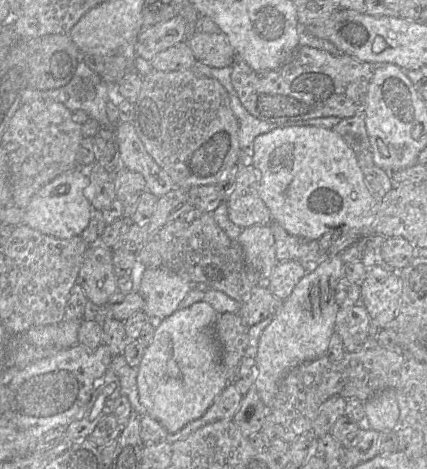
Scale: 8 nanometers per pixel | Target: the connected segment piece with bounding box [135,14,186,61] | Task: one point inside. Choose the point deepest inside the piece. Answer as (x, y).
(158, 37)

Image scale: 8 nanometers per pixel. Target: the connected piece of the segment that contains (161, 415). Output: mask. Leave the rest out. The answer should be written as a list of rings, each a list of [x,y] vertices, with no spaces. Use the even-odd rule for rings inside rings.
[[[201,300],[154,321],[153,339],[145,347],[138,366],[138,395],[146,412],[169,433],[200,418],[228,384],[214,332],[217,314],[210,304]]]

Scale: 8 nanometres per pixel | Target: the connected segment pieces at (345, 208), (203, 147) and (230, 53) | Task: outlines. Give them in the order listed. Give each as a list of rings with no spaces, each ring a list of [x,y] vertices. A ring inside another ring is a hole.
[[[308,125],[276,128],[274,130],[267,132],[267,133],[258,135],[254,139],[253,149],[254,149],[254,153],[252,155],[252,165],[260,172],[260,181],[259,181],[259,185],[258,185],[259,195],[260,195],[261,199],[263,200],[263,202],[265,203],[265,205],[268,207],[268,209],[271,213],[272,221],[279,223],[287,231],[287,233],[289,233],[290,235],[295,235],[295,236],[304,237],[304,238],[308,238],[308,239],[315,239],[315,240],[319,239],[323,234],[328,232],[330,229],[339,229],[339,230],[341,230],[342,233],[347,232],[350,229],[356,229],[362,233],[362,237],[370,237],[372,235],[380,235],[380,234],[374,234],[374,221],[377,217],[378,207],[381,202],[376,201],[374,199],[374,197],[371,195],[371,193],[369,192],[369,190],[365,184],[363,173],[362,173],[361,169],[359,168],[356,154],[350,149],[350,147],[343,140],[343,138],[338,133],[336,133],[333,129],[328,129],[328,128],[318,127],[318,126],[308,126]]]
[[[152,69],[142,79],[134,108],[132,123],[145,150],[179,188],[215,185],[225,171],[237,165],[240,153],[238,122],[231,110],[227,91],[213,77],[197,76],[192,69],[179,71]]]
[[[198,30],[186,42],[197,61],[211,68],[231,66],[235,50],[224,33],[218,31],[209,34]]]

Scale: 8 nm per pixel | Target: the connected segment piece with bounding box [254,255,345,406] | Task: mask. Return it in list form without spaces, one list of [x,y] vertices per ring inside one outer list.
[[[325,255],[313,271],[305,273],[289,297],[283,301],[281,309],[275,314],[271,323],[262,331],[255,357],[254,386],[265,406],[271,406],[280,382],[292,368],[326,354],[330,338],[335,331],[336,314],[340,308],[335,301],[335,288],[339,279],[344,275],[344,266],[345,263],[340,255]]]

